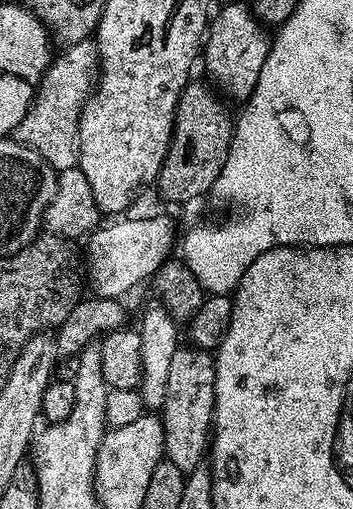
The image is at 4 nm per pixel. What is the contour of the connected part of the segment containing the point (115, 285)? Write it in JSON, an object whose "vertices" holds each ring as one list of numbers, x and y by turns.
{"vertices":[[128,217,116,219,113,225,104,225,87,238,86,277,92,280,92,289,97,298,114,299,128,293,144,280,155,278,160,272,168,253,173,252,172,221,168,217]]}

